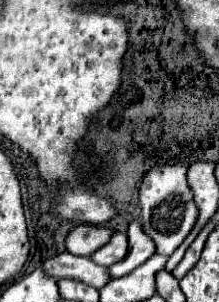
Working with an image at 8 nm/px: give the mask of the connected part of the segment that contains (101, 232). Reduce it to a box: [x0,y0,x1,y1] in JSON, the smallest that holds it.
[66,224,114,256]

